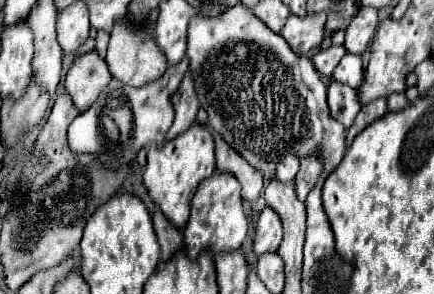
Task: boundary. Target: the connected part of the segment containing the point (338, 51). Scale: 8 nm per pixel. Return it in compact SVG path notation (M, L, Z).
M330 46L328 50L320 50L316 56L314 56L314 66L318 70L318 74L322 76L330 76L332 70L338 66L340 58L346 54L346 48L344 46Z

